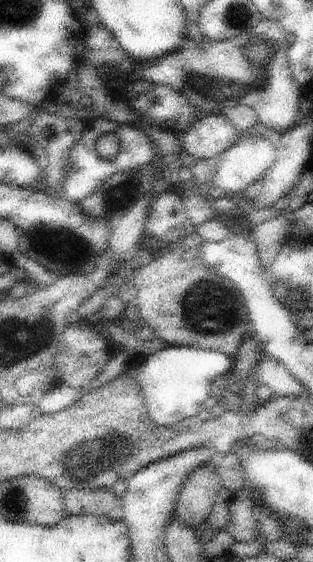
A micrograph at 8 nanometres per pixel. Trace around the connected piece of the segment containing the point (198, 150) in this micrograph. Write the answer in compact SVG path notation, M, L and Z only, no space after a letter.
M212 115L189 126L186 151L189 161L216 158L239 138L239 130L225 115Z

